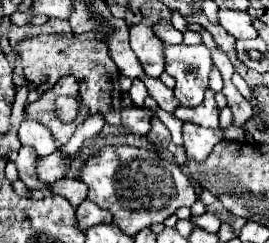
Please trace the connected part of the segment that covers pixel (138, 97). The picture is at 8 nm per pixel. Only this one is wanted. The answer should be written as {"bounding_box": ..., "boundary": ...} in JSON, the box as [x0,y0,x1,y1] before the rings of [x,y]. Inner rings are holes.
{"bounding_box":[128,80,148,106],"boundary":[[[134,80],[134,84],[132,84],[132,88],[130,88],[128,96],[130,96],[130,100],[132,100],[134,104],[142,106],[142,104],[144,104],[144,98],[148,96],[148,90],[146,90],[144,82],[142,82],[142,80]]]}

